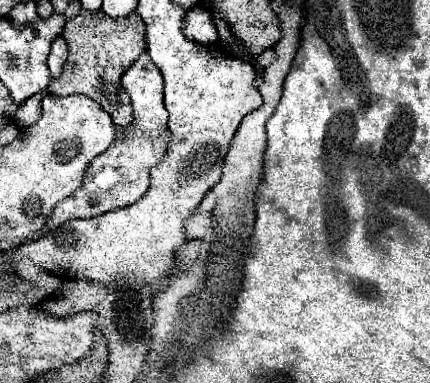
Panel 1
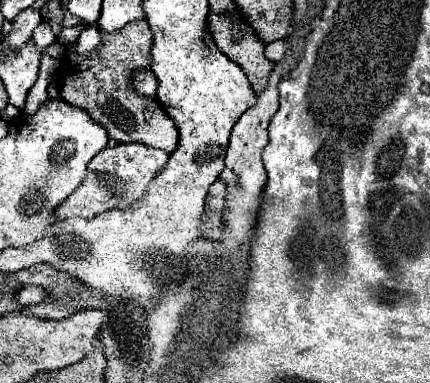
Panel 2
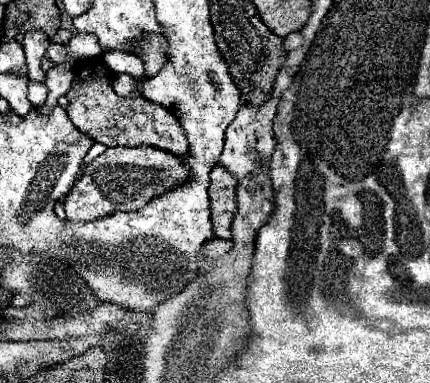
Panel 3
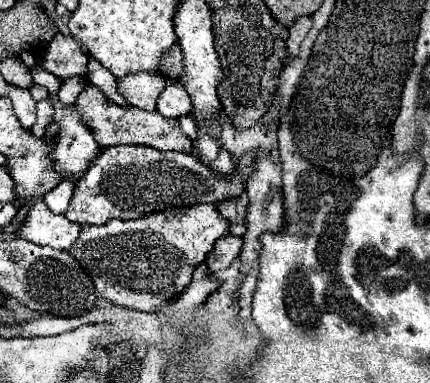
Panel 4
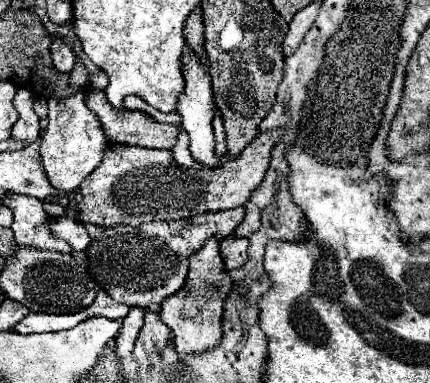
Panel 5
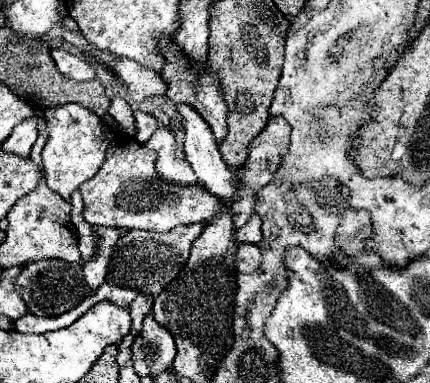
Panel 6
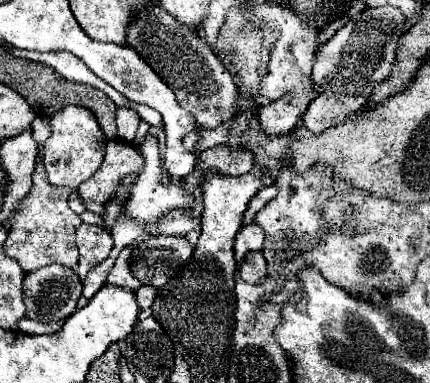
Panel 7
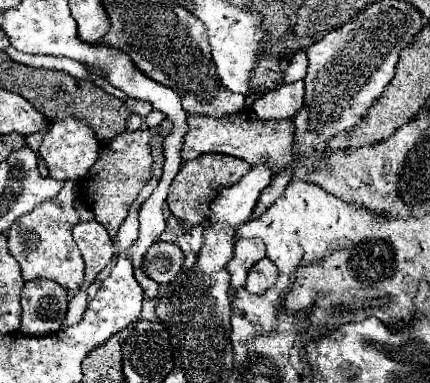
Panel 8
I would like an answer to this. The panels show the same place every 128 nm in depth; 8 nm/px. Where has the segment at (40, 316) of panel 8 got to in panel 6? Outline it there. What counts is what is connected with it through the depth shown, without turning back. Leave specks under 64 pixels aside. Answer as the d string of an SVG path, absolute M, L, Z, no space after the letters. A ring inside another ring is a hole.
M48 258L44 262L52 262L50 268L46 266L42 270L42 276L32 278L30 282L24 282L30 288L34 288L34 294L30 292L30 296L26 296L26 300L24 300L24 304L26 304L30 314L36 314L36 316L58 316L58 314L64 314L64 312L76 308L84 298L88 298L92 294L90 286L84 280L82 264L78 264L78 262L70 264L70 262L64 262L64 260L58 260L58 258ZM36 288L38 288L38 298L36 298Z

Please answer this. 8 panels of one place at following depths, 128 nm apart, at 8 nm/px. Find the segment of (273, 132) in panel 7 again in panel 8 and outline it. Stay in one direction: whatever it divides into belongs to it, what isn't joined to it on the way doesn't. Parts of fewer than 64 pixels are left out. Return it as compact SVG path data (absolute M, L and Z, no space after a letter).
M300 80L294 84L278 86L276 90L256 100L252 108L260 118L288 120L302 108L302 102L304 102L304 82Z

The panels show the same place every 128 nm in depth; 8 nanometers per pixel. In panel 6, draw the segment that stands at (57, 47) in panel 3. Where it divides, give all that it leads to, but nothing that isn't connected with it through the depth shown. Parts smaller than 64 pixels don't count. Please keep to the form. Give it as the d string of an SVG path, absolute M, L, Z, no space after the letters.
M54 48L50 54L52 54L54 62L56 62L58 72L62 72L64 76L70 76L70 78L74 78L78 82L94 78L92 66L88 62L84 62L80 56L74 56L74 54L70 54L66 50L58 50L58 48Z

